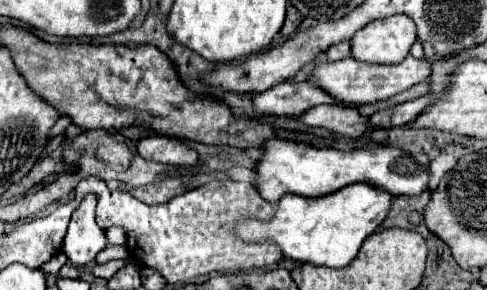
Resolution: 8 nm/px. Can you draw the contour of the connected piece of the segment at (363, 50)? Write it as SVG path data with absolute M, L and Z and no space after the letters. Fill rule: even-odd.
M389 16L369 22L351 38L355 60L375 64L397 64L409 54L417 40L415 24L407 16Z

